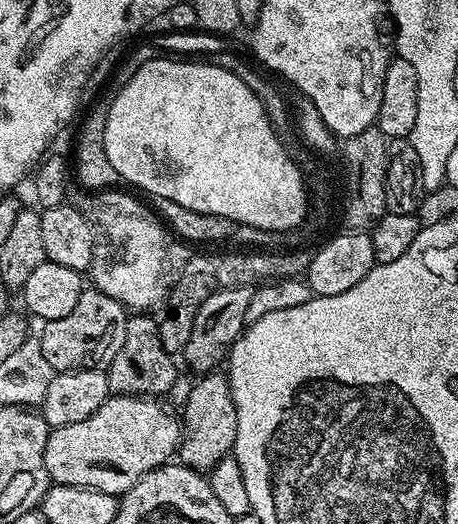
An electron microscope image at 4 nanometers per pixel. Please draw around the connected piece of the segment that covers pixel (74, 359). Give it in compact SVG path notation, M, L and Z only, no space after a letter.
M96 289L82 290L75 309L67 313L67 317L48 320L39 331L43 354L48 364L56 372L86 371L95 369L105 371L115 361L115 353L123 349L125 340L126 308L121 306L115 297L107 297L107 293Z

